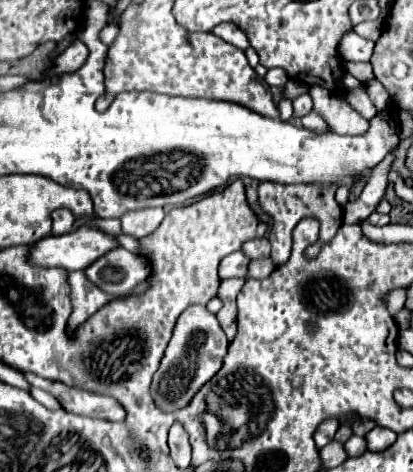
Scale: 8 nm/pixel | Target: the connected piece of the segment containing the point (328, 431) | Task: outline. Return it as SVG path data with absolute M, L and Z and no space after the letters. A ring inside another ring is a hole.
M328 418L328 420L324 420L318 428L316 428L316 432L314 432L314 442L316 442L316 448L320 450L320 448L324 448L332 438L334 438L334 434L336 434L336 430L338 430L338 420L336 418Z

